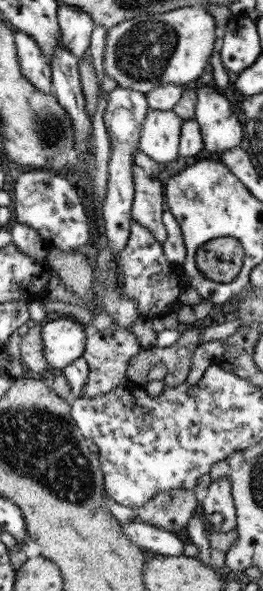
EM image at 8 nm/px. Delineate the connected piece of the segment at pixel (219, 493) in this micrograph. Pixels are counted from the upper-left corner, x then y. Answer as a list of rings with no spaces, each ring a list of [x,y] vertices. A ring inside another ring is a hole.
[[[221,477],[217,481],[211,481],[209,491],[202,501],[203,516],[209,517],[212,514],[223,514],[223,523],[219,526],[220,532],[229,532],[236,525],[236,508],[231,492],[229,478]]]

